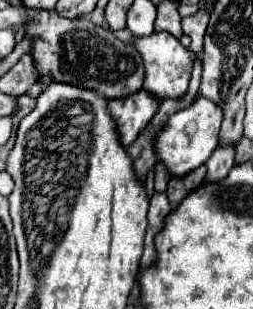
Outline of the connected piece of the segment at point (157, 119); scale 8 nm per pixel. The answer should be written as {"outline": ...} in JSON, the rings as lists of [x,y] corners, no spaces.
{"outline":[[[196,59],[194,61],[194,73],[192,73],[192,79],[190,79],[190,89],[188,89],[186,97],[182,97],[178,101],[162,101],[160,109],[156,111],[156,115],[152,117],[152,121],[142,129],[142,133],[138,135],[138,139],[130,147],[126,147],[128,155],[132,157],[132,167],[134,167],[134,173],[136,173],[138,181],[144,181],[148,169],[156,163],[154,135],[164,127],[164,123],[168,121],[168,115],[172,115],[172,113],[188,107],[194,101],[194,97],[198,95],[200,77],[202,77],[202,61]]]}

